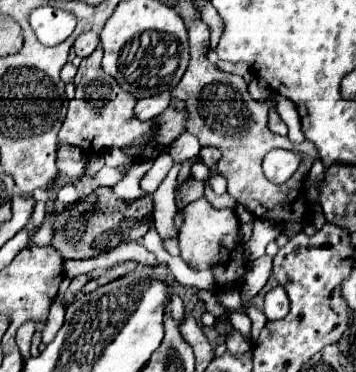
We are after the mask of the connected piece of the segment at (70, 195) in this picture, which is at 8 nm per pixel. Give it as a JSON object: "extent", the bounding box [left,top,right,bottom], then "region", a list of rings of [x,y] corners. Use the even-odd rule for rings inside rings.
{"extent":[57,183,82,207],"region":[[[71,183],[66,184],[57,192],[57,199],[64,207],[68,207],[81,198],[82,195],[76,191],[75,186]]]}

